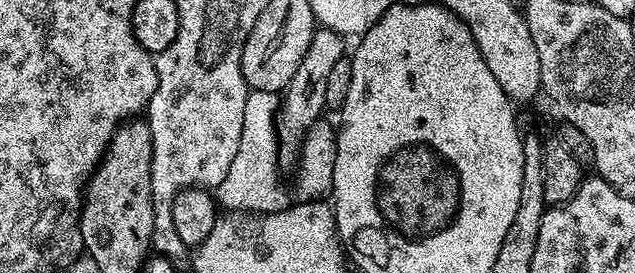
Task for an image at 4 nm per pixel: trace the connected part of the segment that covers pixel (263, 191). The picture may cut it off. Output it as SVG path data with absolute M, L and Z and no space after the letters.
M249 90L246 97L246 113L242 113L242 141L238 141L238 154L226 172L222 185L214 188L214 198L221 208L229 207L232 213L251 213L253 215L269 215L285 211L290 205L290 191L280 184L282 168L279 163L277 147L277 115L281 111L281 96L274 91Z

